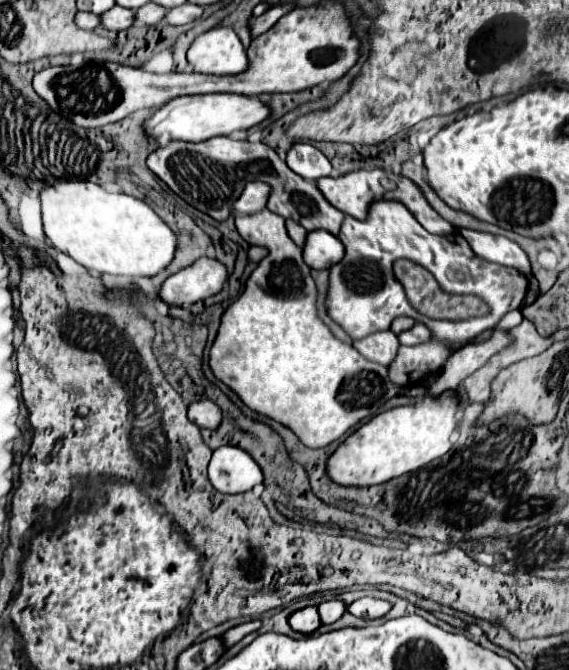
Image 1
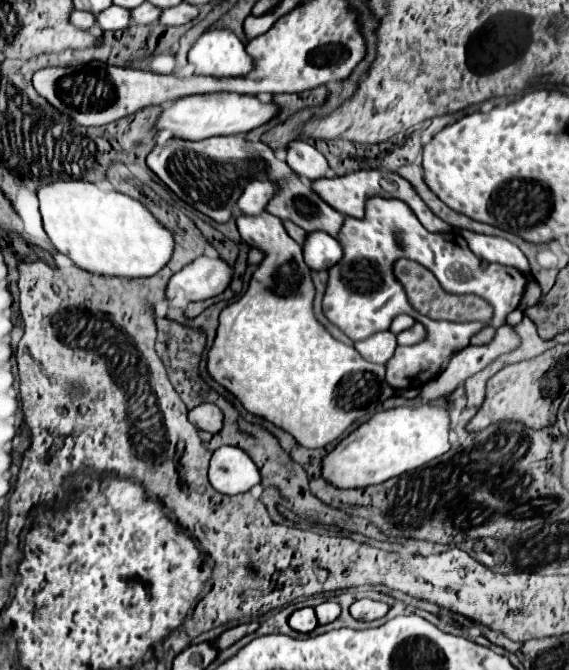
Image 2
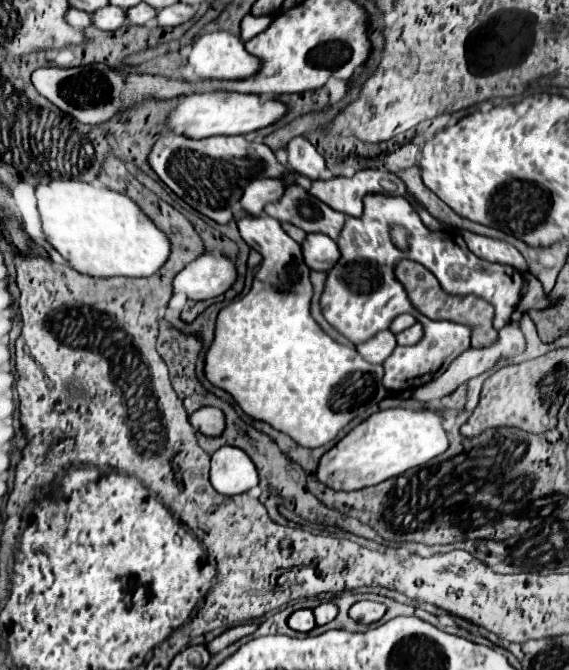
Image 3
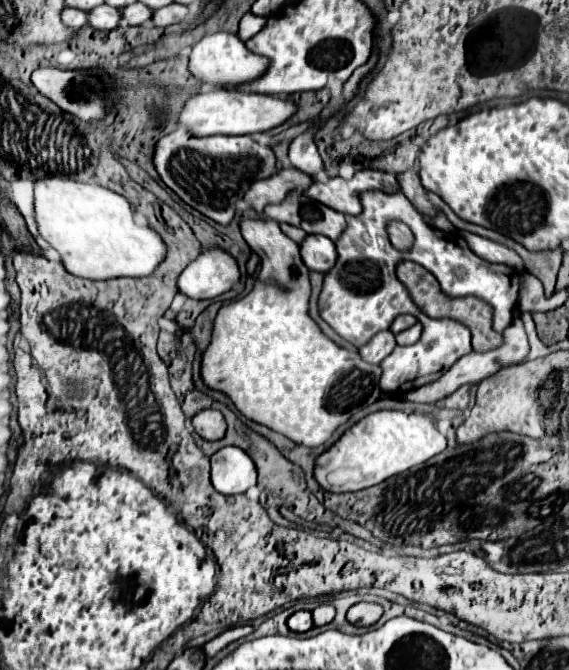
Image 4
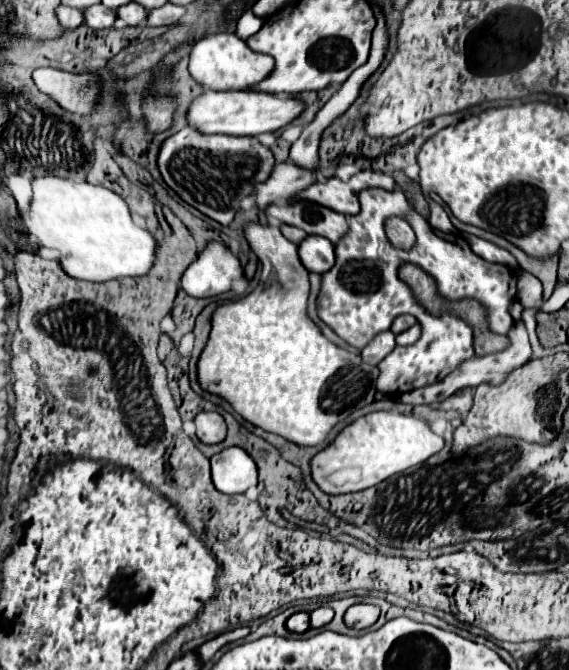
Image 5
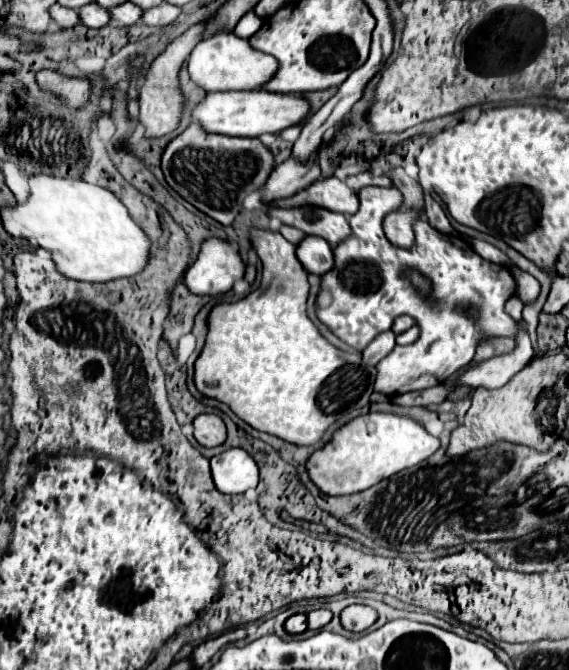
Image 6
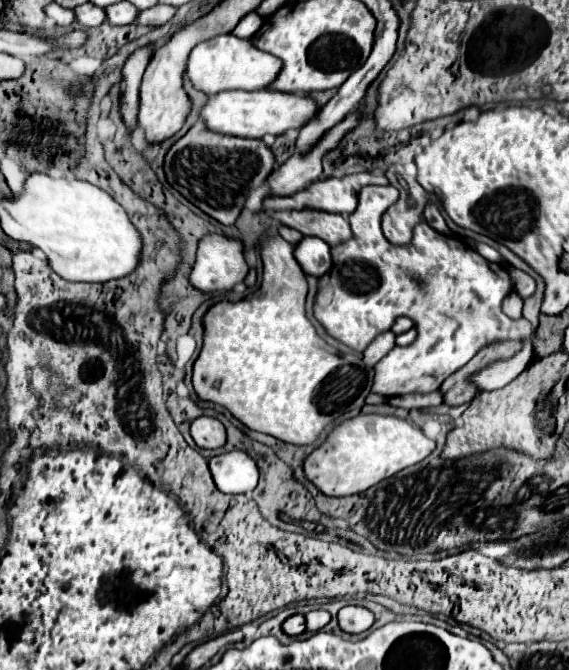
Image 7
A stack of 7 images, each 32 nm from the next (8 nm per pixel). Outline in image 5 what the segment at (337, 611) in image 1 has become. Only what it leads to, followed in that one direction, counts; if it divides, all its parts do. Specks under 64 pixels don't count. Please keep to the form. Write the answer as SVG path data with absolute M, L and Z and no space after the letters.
M320 606L310 612L310 628L322 628L334 618L334 610L328 606Z

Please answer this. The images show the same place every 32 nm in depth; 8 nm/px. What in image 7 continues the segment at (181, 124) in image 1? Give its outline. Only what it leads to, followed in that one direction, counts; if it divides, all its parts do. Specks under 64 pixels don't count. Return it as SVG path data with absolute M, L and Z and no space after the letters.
M228 90L208 98L206 106L202 108L202 118L214 132L240 138L262 138L266 134L282 136L288 130L300 130L304 124L308 124L310 118L316 118L318 110L320 108L310 96L296 96L288 92L284 94L276 90Z

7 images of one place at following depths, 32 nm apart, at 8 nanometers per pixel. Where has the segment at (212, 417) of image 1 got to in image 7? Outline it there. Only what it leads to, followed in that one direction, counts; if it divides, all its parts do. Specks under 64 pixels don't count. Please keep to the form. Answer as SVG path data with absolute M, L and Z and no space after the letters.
M200 416L190 426L190 436L194 438L198 448L216 450L226 444L226 430L224 426L210 416Z

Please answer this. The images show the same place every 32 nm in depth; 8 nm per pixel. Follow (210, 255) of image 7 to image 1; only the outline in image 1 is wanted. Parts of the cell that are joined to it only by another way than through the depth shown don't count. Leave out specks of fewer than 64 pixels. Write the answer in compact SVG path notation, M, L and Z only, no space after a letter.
M202 256L196 260L196 264L190 264L188 268L172 274L160 290L160 298L166 304L186 302L194 304L198 300L210 298L218 294L228 280L228 270L222 262L216 258Z

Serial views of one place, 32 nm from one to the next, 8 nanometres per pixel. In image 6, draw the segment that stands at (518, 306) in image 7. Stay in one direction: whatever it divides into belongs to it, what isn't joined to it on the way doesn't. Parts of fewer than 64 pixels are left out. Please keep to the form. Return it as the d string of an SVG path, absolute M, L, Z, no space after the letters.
M513 295L505 305L506 312L514 318L514 320L520 320L522 318L522 310L524 304L522 301L517 297L517 295Z

